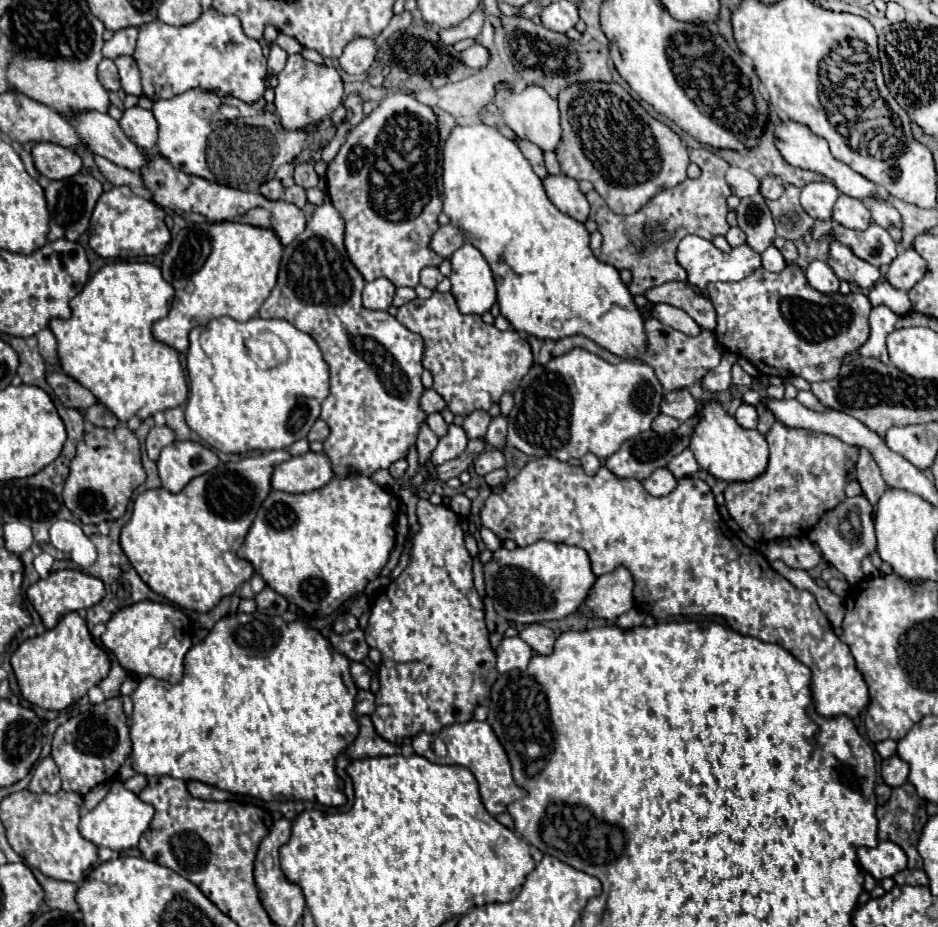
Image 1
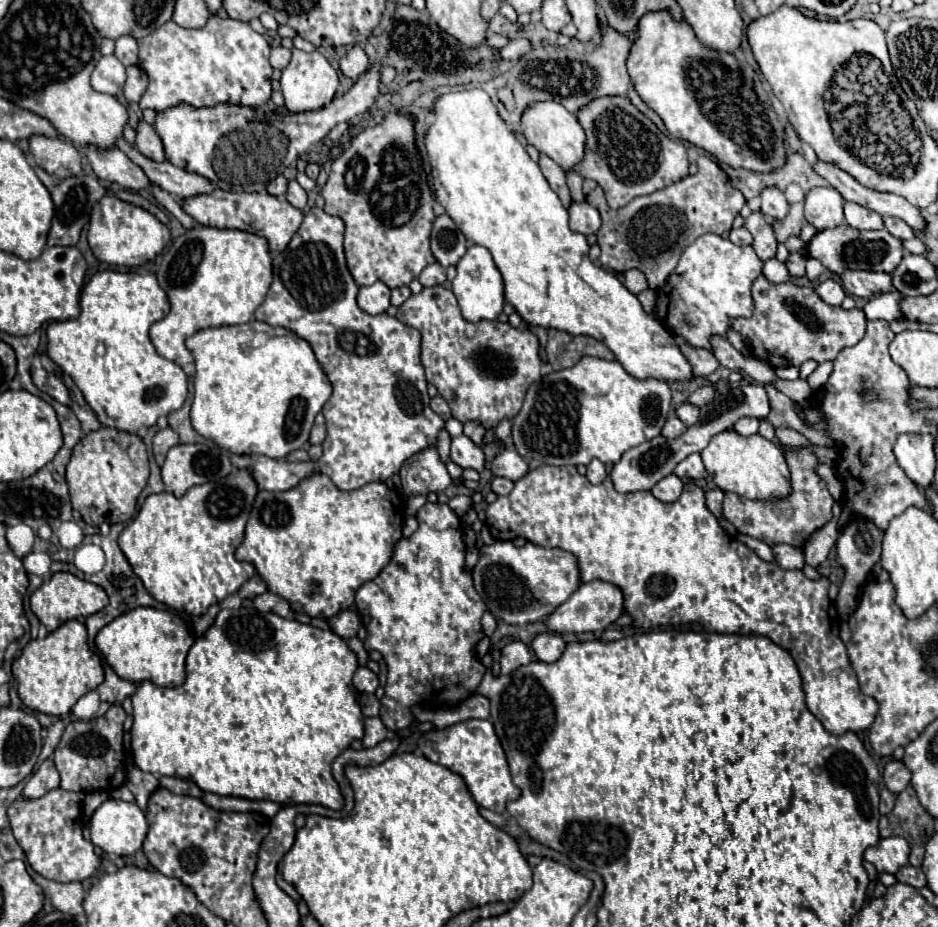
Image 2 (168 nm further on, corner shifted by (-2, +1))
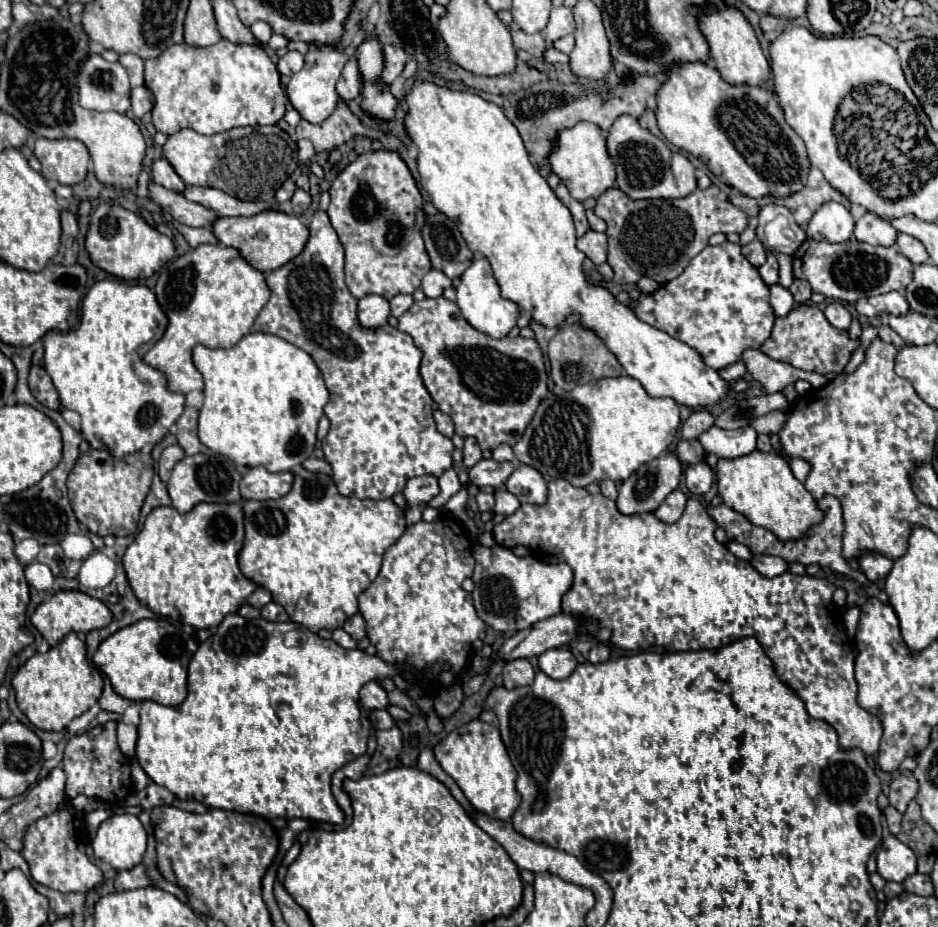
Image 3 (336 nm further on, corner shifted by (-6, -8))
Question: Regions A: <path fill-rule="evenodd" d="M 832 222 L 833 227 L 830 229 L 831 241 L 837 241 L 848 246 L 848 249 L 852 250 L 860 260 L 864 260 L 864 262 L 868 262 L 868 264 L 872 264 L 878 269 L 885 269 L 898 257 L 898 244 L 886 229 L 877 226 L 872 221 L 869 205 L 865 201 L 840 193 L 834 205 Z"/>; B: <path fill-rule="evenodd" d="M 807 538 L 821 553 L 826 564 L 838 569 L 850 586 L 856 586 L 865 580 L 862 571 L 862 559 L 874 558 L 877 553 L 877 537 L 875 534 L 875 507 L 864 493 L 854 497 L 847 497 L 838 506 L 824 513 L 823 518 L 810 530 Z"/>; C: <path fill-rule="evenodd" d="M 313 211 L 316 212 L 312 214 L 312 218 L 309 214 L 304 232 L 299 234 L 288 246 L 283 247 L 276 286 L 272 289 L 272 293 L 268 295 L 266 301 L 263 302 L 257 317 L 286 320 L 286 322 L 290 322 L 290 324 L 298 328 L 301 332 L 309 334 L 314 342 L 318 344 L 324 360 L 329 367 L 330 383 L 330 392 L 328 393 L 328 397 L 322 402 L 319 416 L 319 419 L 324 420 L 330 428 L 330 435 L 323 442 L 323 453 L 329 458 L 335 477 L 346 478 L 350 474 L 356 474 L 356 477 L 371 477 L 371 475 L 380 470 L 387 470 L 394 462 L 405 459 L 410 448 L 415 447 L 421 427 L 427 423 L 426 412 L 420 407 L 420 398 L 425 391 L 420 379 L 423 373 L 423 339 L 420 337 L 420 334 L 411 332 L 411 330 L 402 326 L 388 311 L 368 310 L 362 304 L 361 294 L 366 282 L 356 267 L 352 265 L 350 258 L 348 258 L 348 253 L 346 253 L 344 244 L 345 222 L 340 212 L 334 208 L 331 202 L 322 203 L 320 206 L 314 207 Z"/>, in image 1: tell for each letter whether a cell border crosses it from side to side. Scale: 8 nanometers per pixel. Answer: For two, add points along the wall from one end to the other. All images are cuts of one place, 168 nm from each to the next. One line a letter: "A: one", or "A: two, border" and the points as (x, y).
A: two, border (872, 221), (865, 229), (851, 229), (838, 222), (833, 222)
B: one
C: one

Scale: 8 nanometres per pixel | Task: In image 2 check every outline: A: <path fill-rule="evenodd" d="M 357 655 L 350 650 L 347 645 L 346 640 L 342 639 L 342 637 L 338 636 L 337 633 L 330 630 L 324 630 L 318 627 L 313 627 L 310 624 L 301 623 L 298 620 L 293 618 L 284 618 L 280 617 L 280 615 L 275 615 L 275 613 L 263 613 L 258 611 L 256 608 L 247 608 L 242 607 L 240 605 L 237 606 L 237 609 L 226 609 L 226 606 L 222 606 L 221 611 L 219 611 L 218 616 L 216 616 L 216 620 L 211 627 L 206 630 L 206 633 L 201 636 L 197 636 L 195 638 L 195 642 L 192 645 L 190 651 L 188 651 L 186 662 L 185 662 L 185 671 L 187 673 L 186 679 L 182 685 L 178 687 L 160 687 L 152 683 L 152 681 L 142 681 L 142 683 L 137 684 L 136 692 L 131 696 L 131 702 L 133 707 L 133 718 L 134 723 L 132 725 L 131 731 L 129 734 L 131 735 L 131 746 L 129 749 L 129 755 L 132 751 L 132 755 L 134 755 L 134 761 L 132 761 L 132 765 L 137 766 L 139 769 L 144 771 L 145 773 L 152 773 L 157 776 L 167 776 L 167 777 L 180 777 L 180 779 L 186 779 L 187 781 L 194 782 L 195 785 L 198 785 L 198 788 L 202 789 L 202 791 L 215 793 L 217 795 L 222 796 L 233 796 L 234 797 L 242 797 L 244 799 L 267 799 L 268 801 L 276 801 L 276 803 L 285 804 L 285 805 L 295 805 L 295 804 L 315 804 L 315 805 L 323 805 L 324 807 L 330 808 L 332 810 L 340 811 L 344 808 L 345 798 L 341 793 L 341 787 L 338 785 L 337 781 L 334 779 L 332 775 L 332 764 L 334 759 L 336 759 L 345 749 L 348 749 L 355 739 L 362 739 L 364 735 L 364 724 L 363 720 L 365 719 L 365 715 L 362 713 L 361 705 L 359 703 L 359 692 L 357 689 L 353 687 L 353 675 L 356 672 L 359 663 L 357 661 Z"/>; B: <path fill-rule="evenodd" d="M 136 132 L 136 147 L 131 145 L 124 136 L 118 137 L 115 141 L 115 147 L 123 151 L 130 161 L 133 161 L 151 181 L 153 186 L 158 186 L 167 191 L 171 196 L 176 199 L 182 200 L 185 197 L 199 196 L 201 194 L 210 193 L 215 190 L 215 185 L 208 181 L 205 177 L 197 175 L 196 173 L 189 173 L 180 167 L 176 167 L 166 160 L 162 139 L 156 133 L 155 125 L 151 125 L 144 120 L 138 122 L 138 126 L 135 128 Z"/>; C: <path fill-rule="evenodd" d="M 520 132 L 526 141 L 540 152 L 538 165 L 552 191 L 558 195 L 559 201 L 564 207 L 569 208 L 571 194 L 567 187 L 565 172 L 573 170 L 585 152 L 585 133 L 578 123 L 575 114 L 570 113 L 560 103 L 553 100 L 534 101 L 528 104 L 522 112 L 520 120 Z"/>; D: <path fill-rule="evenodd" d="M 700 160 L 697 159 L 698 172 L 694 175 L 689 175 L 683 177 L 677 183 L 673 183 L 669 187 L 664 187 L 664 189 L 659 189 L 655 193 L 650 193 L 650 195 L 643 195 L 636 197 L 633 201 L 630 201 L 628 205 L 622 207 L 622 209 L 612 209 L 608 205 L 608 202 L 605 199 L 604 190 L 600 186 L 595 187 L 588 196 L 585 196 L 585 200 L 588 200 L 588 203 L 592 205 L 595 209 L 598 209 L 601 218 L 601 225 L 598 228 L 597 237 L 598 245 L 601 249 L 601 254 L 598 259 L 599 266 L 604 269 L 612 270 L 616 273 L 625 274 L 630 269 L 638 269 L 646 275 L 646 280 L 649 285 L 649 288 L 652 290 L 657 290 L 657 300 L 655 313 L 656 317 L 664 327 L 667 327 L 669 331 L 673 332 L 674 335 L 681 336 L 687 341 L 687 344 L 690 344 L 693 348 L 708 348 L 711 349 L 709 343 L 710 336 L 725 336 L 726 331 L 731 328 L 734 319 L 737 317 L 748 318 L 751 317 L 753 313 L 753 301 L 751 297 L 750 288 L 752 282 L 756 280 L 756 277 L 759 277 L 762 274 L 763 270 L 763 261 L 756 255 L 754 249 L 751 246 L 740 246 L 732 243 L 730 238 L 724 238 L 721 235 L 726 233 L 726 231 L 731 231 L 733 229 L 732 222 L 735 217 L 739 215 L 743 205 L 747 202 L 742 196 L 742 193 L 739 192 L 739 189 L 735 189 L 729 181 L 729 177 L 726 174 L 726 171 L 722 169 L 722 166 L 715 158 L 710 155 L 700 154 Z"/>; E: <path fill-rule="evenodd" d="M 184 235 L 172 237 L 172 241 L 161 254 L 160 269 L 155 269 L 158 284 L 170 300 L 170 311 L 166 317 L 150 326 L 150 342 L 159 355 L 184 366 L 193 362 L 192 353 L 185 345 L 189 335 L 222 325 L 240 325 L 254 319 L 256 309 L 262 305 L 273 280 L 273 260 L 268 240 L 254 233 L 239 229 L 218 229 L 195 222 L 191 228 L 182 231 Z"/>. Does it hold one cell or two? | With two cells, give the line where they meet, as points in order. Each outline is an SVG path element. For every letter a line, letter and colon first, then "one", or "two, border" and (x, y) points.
A: one
B: two, border (135, 148), (151, 159), (165, 160)
C: two, border (540, 153), (544, 152), (564, 172)
D: two, border (720, 236), (714, 232), (705, 232), (698, 236), (681, 253), (667, 281), (657, 290)
E: one

